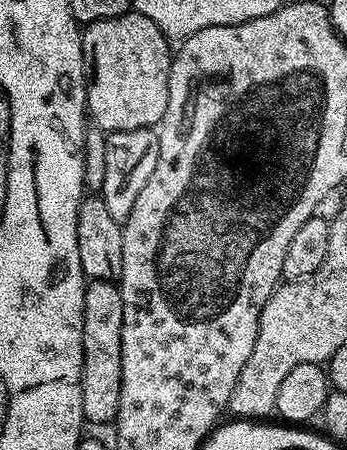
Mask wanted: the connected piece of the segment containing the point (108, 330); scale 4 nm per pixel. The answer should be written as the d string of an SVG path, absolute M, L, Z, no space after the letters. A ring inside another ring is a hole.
M90 281L84 291L84 363L82 364L83 418L94 425L106 425L115 420L120 407L120 367L122 343L120 333L124 327L124 303L121 288L113 281Z

